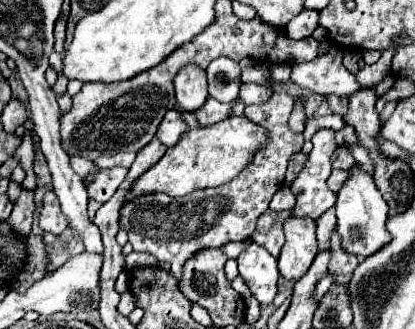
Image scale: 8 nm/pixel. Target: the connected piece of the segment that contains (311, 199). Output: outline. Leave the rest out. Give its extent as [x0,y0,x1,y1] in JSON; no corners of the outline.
[290,129,338,219]

